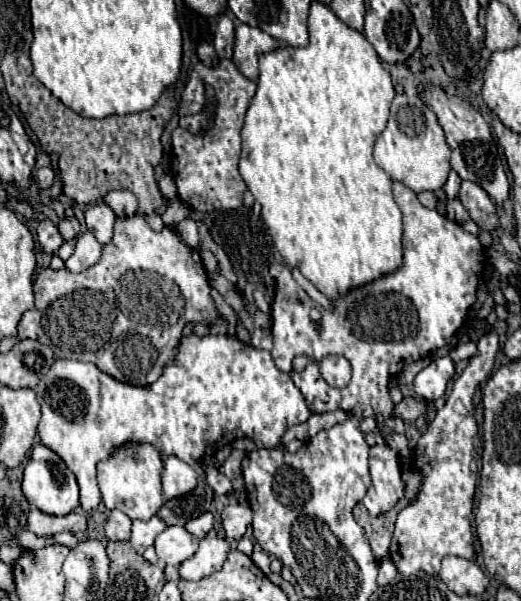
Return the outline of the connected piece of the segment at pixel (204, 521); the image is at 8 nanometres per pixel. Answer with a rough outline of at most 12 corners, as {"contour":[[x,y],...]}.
{"contour":[[211,512],[189,520],[185,529],[197,538],[205,538],[213,528]]}

